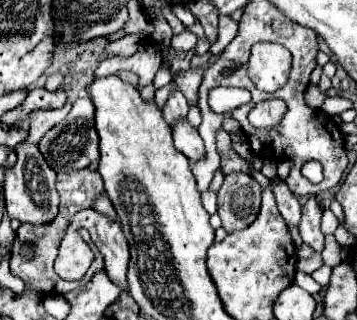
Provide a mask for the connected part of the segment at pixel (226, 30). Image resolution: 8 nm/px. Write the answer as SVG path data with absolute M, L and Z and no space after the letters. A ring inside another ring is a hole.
M230 16L220 18L220 36L218 36L216 44L210 48L210 52L220 54L236 38L236 34L238 34L238 22L232 20Z

